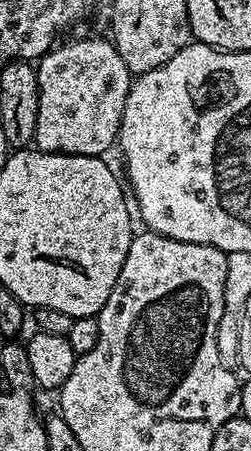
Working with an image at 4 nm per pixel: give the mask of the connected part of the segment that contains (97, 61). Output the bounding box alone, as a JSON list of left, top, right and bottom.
[34,36,133,157]

